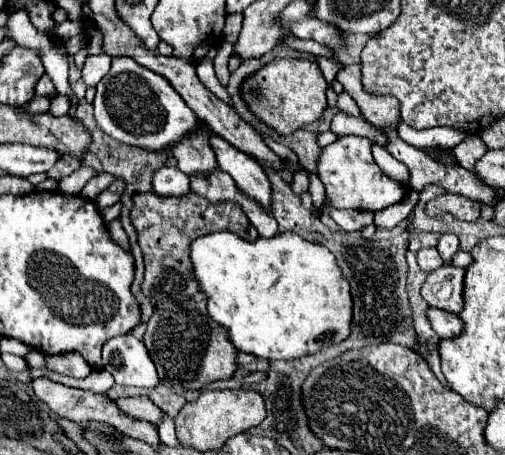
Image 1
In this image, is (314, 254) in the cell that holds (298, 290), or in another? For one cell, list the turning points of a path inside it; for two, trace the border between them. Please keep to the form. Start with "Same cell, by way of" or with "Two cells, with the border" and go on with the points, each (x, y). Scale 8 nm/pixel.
Same cell, by way of (305, 272)

